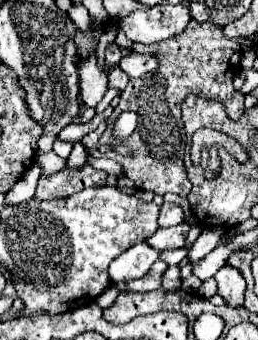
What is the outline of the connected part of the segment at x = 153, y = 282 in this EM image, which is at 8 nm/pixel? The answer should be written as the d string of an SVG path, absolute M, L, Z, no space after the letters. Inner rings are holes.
M157 260L157 262L151 266L151 270L149 270L143 278L139 278L139 280L131 280L131 282L117 282L117 286L119 286L121 292L123 292L123 290L133 290L133 292L159 290L159 288L161 288L161 278L163 278L163 274L165 274L167 268L169 268L167 262Z

